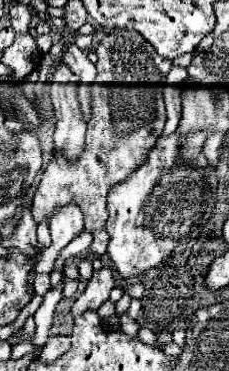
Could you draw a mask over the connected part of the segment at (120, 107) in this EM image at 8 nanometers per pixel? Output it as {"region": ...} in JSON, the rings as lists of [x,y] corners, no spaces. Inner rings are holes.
{"region":[[[91,85],[91,109],[93,115],[87,123],[87,131],[85,135],[85,147],[83,153],[77,161],[69,161],[69,159],[61,159],[61,155],[53,155],[51,163],[47,165],[47,169],[43,171],[43,179],[35,191],[33,197],[33,217],[35,221],[43,221],[43,219],[51,219],[53,207],[63,207],[69,201],[75,201],[83,215],[85,215],[85,229],[87,231],[95,231],[95,229],[103,229],[107,223],[107,193],[109,189],[125,179],[129,173],[133,173],[133,169],[137,169],[137,165],[141,161],[145,161],[149,149],[153,149],[157,137],[163,131],[165,125],[165,105],[163,105],[163,85]]]}

